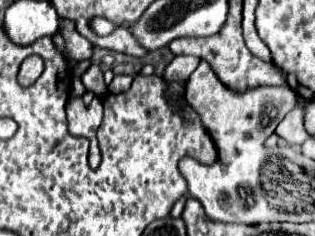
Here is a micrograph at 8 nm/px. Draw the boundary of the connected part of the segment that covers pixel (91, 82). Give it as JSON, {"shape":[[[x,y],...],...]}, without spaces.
{"shape":[[[92,65],[84,75],[82,75],[82,83],[86,87],[86,91],[92,91],[96,93],[96,97],[104,97],[108,93],[108,87],[104,83],[104,77],[102,77],[102,69],[98,65]]]}

